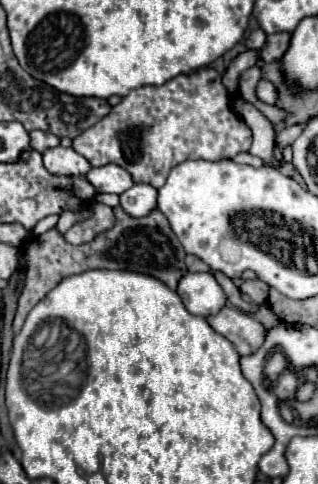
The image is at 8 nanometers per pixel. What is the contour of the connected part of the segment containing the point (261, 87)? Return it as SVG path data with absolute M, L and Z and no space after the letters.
M260 80L258 82L258 98L264 100L266 104L276 104L278 100L278 90L270 80Z

